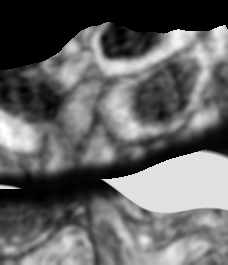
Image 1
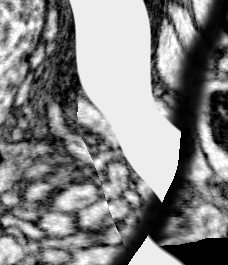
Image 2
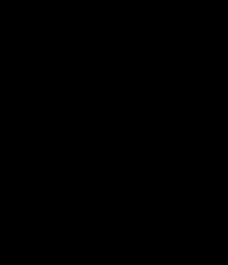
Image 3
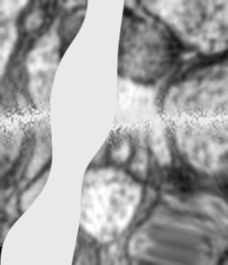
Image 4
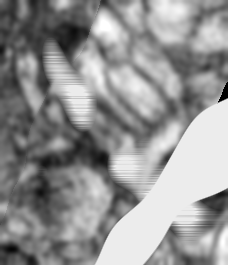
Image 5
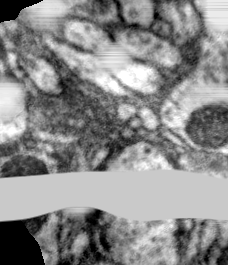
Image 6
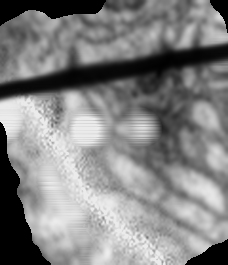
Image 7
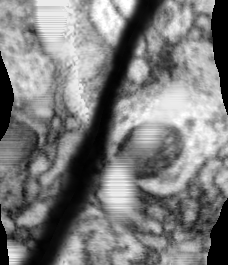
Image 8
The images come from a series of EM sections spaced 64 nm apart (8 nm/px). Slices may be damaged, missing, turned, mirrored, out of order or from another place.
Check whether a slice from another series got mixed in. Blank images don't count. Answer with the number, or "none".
4

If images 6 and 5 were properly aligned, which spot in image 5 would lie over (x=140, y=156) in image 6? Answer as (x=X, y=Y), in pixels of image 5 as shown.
(x=97, y=181)

